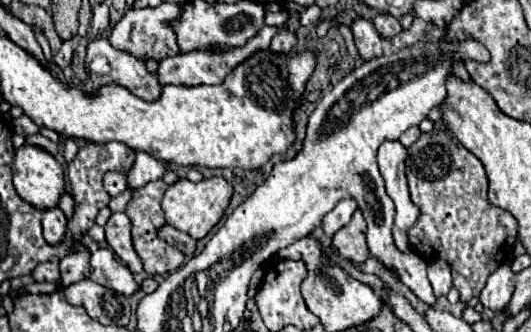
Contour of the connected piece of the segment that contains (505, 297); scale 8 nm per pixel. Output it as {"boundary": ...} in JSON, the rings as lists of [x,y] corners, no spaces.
{"boundary":[[[501,265],[481,291],[481,303],[491,311],[501,311],[509,305],[513,295],[513,271],[509,265]]]}

